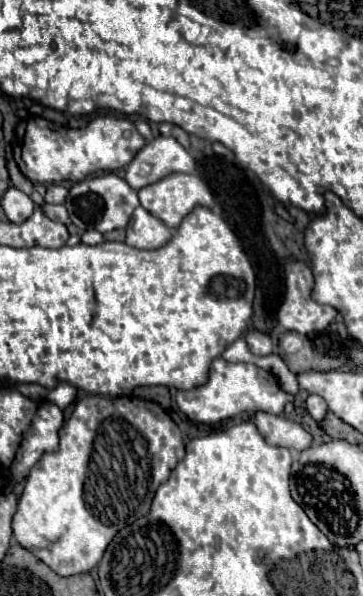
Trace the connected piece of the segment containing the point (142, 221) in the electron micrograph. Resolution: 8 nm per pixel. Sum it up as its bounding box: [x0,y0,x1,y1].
[125,207,171,249]

